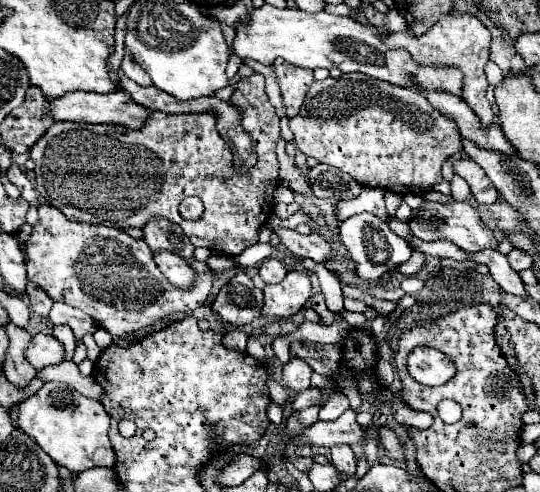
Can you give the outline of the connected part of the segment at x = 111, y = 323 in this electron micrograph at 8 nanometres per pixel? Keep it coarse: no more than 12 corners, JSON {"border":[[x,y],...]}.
{"border":[[40,206],[28,278],[114,336],[184,318],[144,240]]}

